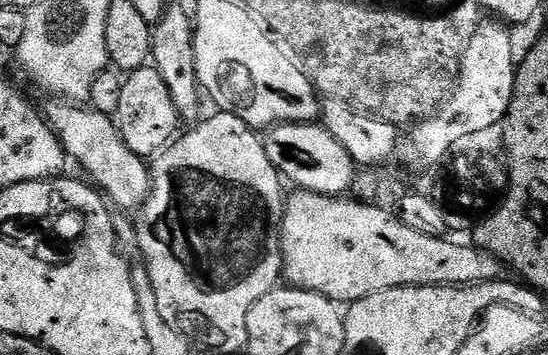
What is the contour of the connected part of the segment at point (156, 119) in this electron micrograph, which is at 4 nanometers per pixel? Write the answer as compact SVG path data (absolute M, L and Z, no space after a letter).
M145 66L129 72L123 77L123 81L122 102L118 102L114 123L120 129L120 136L126 142L126 146L135 156L155 157L163 152L177 135L178 117L174 99L163 81L162 74L155 66Z

